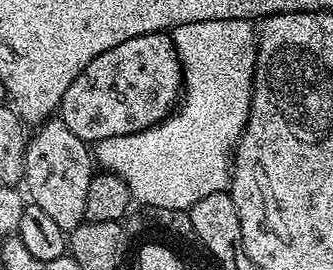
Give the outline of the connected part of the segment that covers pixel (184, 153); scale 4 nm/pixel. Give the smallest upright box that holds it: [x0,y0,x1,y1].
[95,20,257,210]

